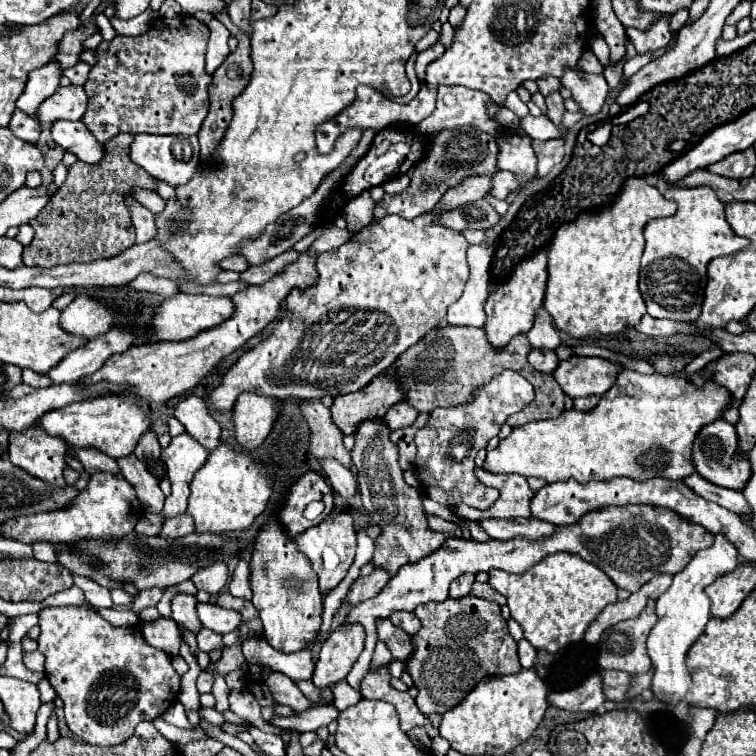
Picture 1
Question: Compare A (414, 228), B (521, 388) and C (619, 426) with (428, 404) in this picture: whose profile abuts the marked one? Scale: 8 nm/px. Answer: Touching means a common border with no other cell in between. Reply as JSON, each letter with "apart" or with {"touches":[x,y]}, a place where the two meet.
{"A":{"touches":[414,344]},"B":{"touches":[489,380]},"C":{"touches":[540,419]}}

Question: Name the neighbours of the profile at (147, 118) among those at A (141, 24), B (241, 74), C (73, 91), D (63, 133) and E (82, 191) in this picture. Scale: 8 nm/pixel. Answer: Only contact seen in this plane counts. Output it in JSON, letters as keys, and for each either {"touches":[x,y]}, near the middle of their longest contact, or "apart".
{"A":{"touches":[139,34]},"B":{"touches":[209,104]},"C":{"touches":[87,101]},"D":{"touches":[91,132]},"E":{"touches":[118,134]}}

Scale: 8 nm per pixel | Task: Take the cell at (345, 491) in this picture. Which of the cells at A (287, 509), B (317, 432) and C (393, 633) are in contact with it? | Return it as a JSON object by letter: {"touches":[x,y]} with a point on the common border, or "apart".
{"A":{"touches":[329,484]},"B":{"touches":[335,459]},"C":"apart"}

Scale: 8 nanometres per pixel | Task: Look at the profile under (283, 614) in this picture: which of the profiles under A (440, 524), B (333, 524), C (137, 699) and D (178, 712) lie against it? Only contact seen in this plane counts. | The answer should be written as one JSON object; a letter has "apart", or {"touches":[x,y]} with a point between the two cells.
{"A":"apart","B":{"touches":[310,564]},"C":"apart","D":"apart"}

